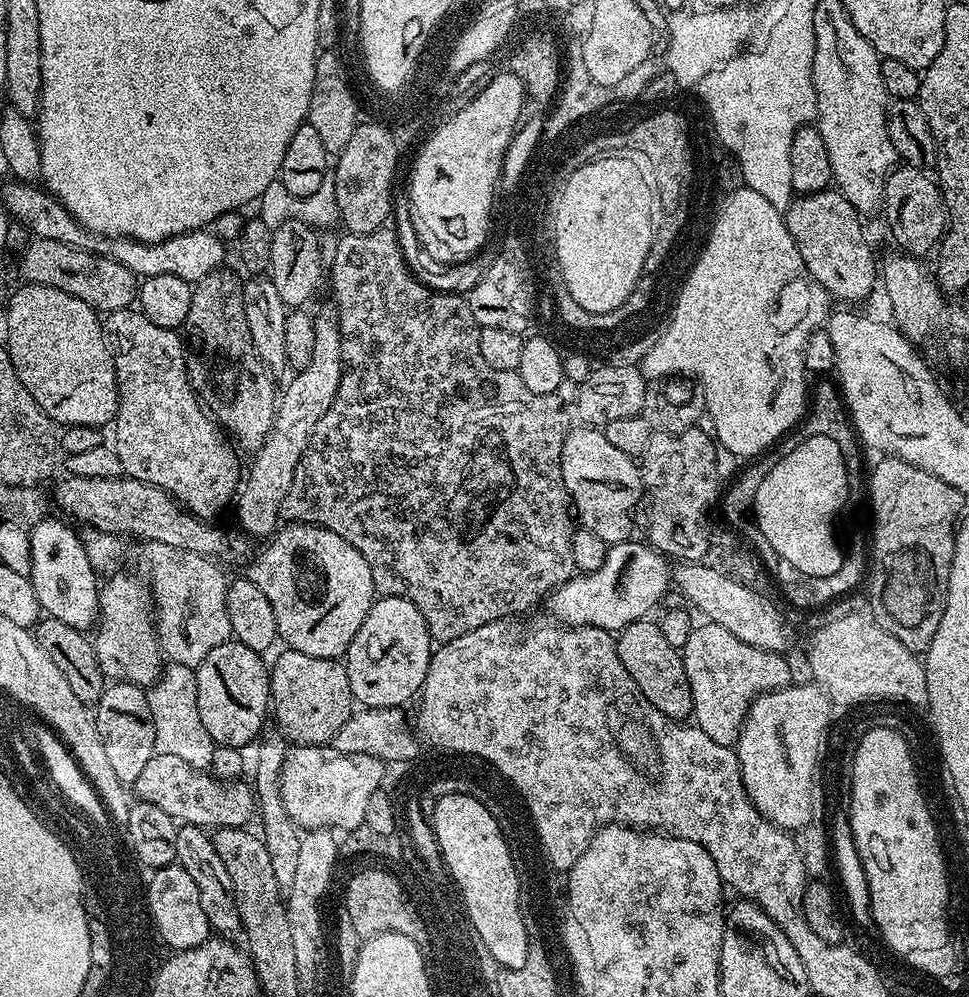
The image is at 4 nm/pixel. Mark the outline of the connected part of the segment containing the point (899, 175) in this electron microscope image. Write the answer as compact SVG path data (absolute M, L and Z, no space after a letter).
M897 166L889 172L884 187L884 202L882 216L888 219L888 228L896 239L897 249L903 250L913 258L924 258L928 251L935 249L944 239L945 231L949 226L948 210L944 207L944 193L937 181L923 168Z

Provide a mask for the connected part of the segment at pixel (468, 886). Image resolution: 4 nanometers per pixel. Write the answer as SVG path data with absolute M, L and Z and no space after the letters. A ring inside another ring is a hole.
M464 797L438 802L436 816L438 846L444 847L454 879L460 880L462 895L468 896L470 919L478 936L497 964L518 970L518 965L524 964L524 928L516 916L516 876L512 876L512 864L508 864L508 852L504 852L504 840L500 840L492 816Z

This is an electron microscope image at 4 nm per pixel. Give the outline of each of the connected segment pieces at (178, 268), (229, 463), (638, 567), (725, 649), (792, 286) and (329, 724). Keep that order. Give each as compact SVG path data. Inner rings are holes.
M12 182L4 192L3 207L13 221L21 220L26 227L32 228L31 235L42 240L66 242L75 248L85 248L87 252L96 252L99 256L109 256L111 260L122 262L138 278L174 274L178 278L195 282L206 278L206 274L216 271L225 263L225 241L219 240L210 230L183 232L174 238L164 240L161 244L143 244L141 240L95 236L88 232L70 213L64 209L55 196L43 187L33 186L28 182Z
M135 307L109 312L103 317L102 323L110 354L114 358L116 385L120 395L114 417L114 447L120 459L121 473L166 490L199 520L215 521L216 515L227 504L233 503L242 484L242 468L240 472L240 460L236 457L237 449L233 441L204 411L196 391L192 389L192 382L188 378L186 344L181 333L175 328L154 326L154 322L150 322L150 318L146 318Z
M636 538L623 540L621 544L609 547L602 566L593 572L574 574L565 584L559 584L546 598L546 605L552 611L551 619L557 624L567 624L569 628L601 628L607 632L618 634L635 620L645 619L656 603L665 599L670 591L670 564L661 553L647 543L639 544Z
M697 623L686 638L682 655L686 678L690 682L695 727L700 728L702 734L714 738L718 746L732 748L735 745L740 737L740 727L748 717L748 707L759 696L786 688L794 680L781 653L750 646L750 642L734 638L730 630L722 630L722 626L717 624Z
M740 192L740 196L736 196L736 200L732 200L732 204L728 204L728 208L722 211L720 224L716 224L716 236L712 236L712 240L708 243L708 252L704 252L704 256L692 270L694 272L692 281L688 282L688 288L684 288L684 297L680 297L680 305L676 312L676 324L672 324L668 336L661 338L660 344L656 344L656 352L652 352L652 356L648 356L648 372L653 372L655 376L665 373L669 378L695 380L704 391L706 416L709 421L712 419L713 429L711 428L711 431L714 433L719 447L723 451L725 448L726 451L733 452L736 456L759 457L775 445L772 443L779 436L786 435L796 423L797 427L805 419L806 401L810 396L810 384L808 388L810 376L804 367L804 351L810 334L821 331L830 315L828 291L806 270L806 266L802 262L802 254L798 254L798 246L786 226L782 213L768 208L768 204L764 204L764 200L760 200L760 196L756 196L756 192Z
M284 650L276 661L271 661L268 691L271 715L285 739L296 746L327 745L334 738L334 734L338 734L338 730L346 726L346 718L350 718L354 711L350 678L346 678L346 670L340 660L314 658L310 654Z

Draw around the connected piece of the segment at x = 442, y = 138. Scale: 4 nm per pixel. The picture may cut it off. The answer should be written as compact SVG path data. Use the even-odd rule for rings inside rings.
M511 70L493 75L445 124L432 132L432 137L420 148L410 171L416 175L416 204L420 204L420 216L436 228L436 236L444 236L452 248L476 248L484 236L484 224L492 218L488 215L488 199L492 196L492 180L496 180L496 168L500 168L500 152L508 144L508 132L518 132L519 115L524 108L524 87Z

